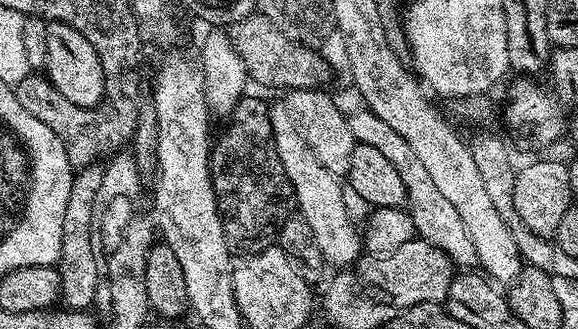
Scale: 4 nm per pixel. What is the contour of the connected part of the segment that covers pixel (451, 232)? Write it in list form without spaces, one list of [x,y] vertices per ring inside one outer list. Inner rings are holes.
[[[360,110],[361,112],[348,113],[349,125],[354,141],[367,146],[375,146],[375,150],[390,160],[391,166],[399,170],[399,178],[403,178],[405,187],[405,199],[407,201],[407,211],[409,217],[413,219],[413,231],[420,239],[431,242],[431,246],[439,246],[443,254],[447,254],[449,259],[457,266],[473,266],[477,264],[475,254],[475,242],[471,242],[471,234],[467,234],[467,226],[463,226],[463,218],[459,218],[455,206],[443,198],[439,186],[435,186],[435,181],[431,174],[423,167],[423,162],[419,162],[415,150],[407,146],[407,142],[383,118],[379,118],[374,112]]]

